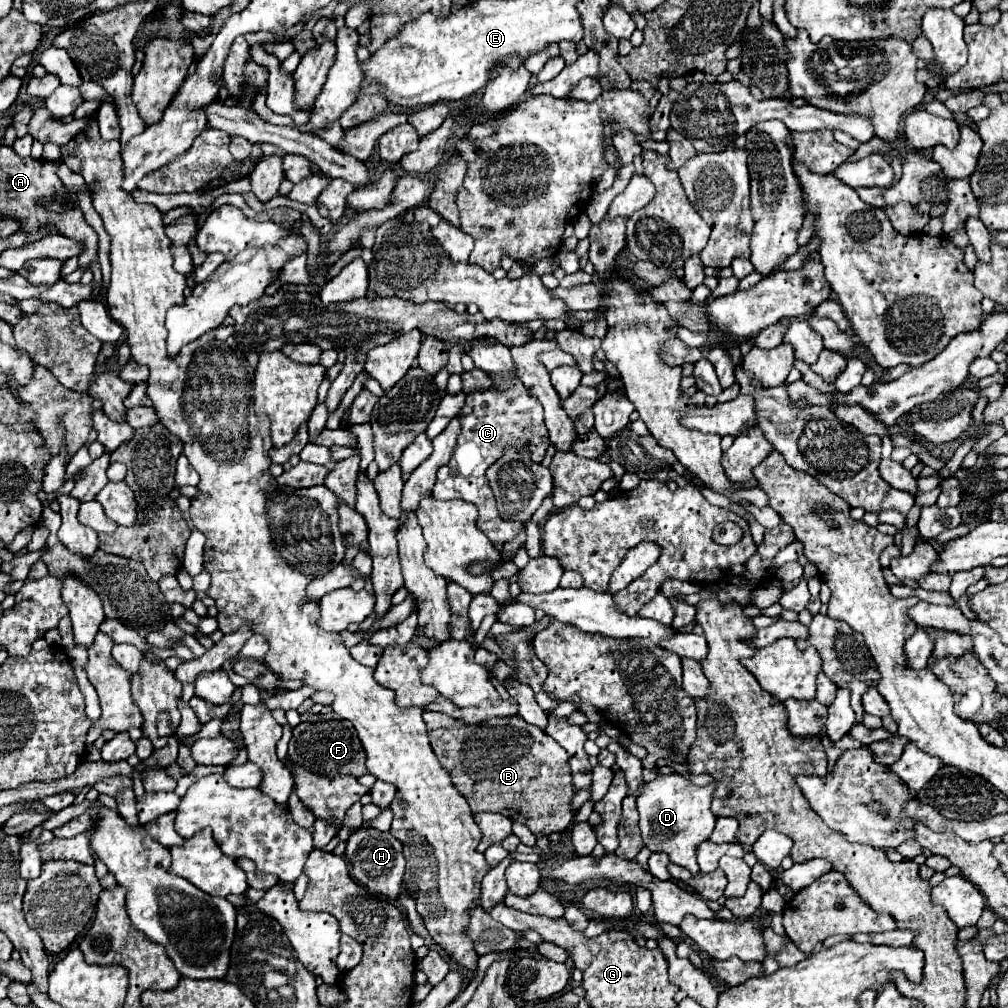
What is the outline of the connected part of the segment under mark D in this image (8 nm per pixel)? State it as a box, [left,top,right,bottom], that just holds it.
[636,771,718,873]

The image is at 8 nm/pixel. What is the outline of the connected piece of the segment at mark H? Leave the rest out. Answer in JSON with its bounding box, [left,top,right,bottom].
[346,829,406,899]

